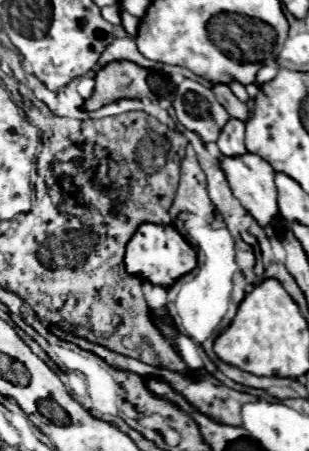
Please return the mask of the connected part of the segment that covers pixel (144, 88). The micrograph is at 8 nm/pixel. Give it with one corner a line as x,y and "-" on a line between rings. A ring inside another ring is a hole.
107,63
95,75
95,91
83,103
83,109
95,111
117,99
157,99
147,85
147,75
149,71
137,67
135,63

